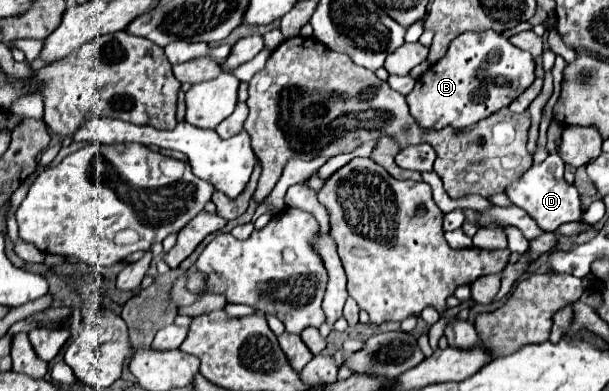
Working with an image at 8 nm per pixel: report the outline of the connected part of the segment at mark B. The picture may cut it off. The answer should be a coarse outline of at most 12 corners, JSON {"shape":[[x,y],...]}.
{"shape":[[493,30],[455,38],[407,94],[423,128],[465,128],[533,84]]}

